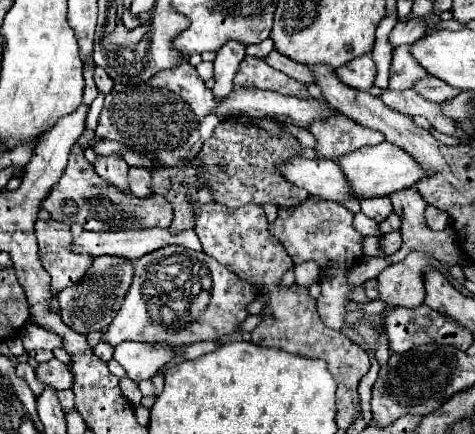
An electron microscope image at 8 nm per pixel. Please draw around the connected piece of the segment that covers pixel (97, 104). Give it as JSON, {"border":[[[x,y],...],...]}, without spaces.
{"border":[[[98,93],[98,96],[92,102],[90,106],[90,110],[88,110],[86,117],[86,129],[87,130],[95,130],[99,115],[104,105],[104,95],[102,93]]]}

